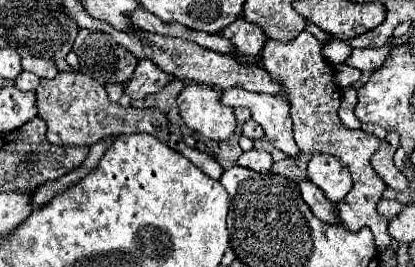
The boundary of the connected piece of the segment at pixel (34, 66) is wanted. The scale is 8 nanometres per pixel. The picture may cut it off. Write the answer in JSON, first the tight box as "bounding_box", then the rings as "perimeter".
{"bounding_box":[22,57,58,79],"perimeter":[[[26,57],[22,59],[22,71],[30,71],[38,77],[46,77],[46,79],[54,79],[58,69],[56,63],[48,61],[48,59],[38,59],[38,57]]]}

